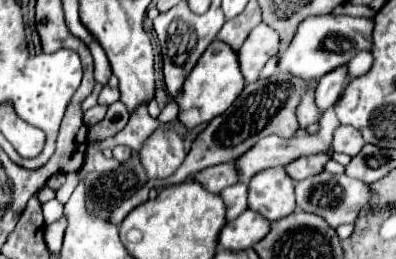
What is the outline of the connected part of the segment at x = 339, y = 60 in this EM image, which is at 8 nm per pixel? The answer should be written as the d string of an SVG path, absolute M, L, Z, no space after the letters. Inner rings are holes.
M310 16L300 26L298 32L288 46L286 52L280 54L278 68L292 72L304 80L318 80L324 74L336 70L336 66L346 66L354 54L360 50L372 52L372 30L374 18L358 18L358 16Z

